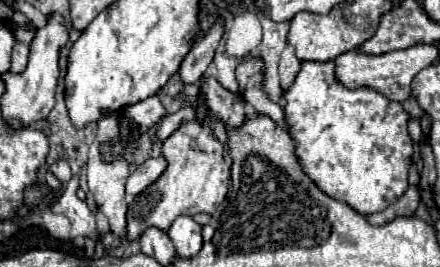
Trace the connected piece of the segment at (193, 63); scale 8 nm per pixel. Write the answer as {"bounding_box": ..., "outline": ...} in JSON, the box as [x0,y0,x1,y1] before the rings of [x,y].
{"bounding_box":[178,18,224,84],"outline":[[[218,18],[214,22],[214,26],[208,30],[208,34],[198,44],[192,46],[192,50],[186,54],[186,58],[184,58],[184,62],[178,70],[184,84],[198,84],[200,82],[200,78],[204,76],[208,64],[214,58],[214,52],[220,44],[222,34],[224,34],[224,20]]]}

